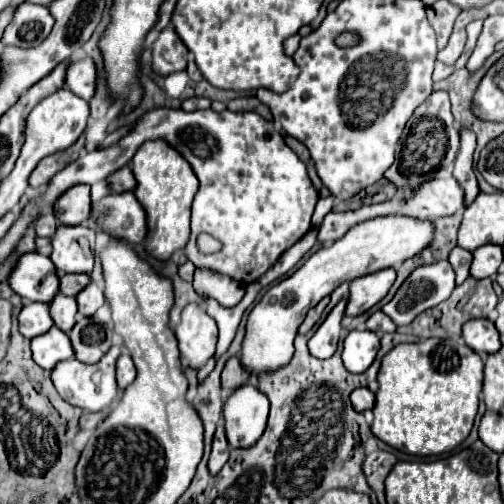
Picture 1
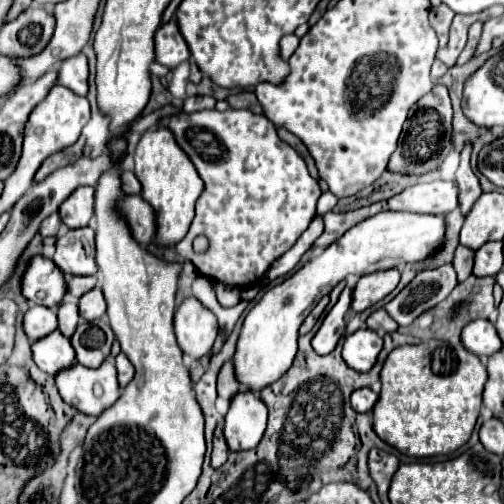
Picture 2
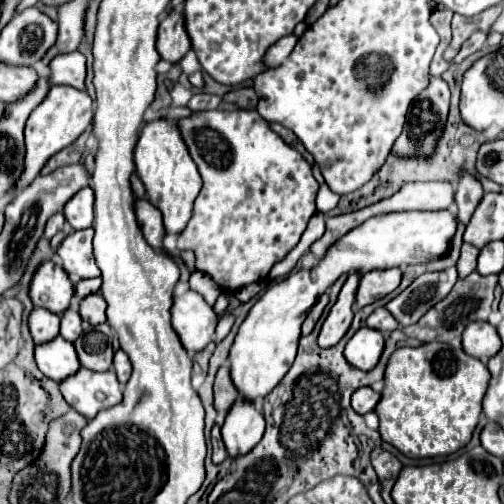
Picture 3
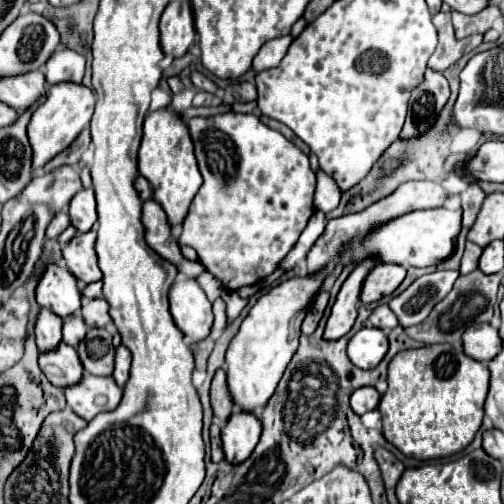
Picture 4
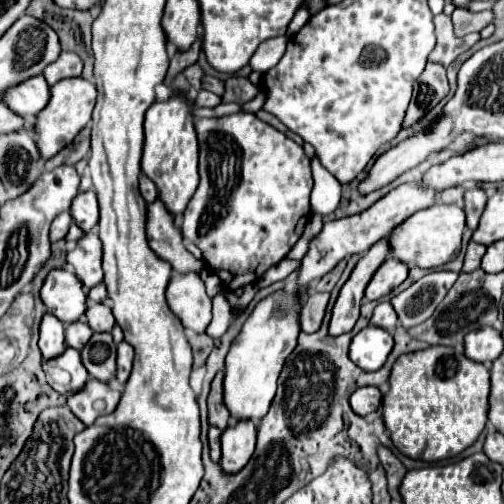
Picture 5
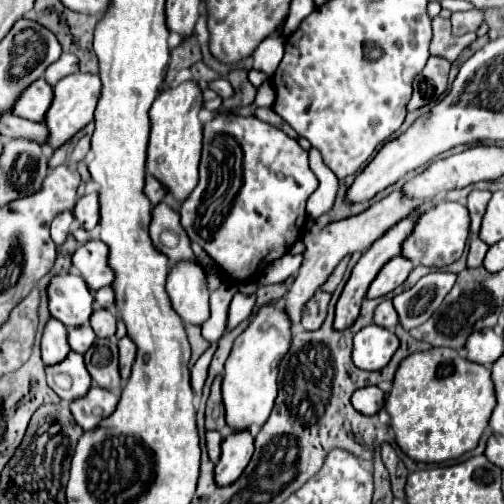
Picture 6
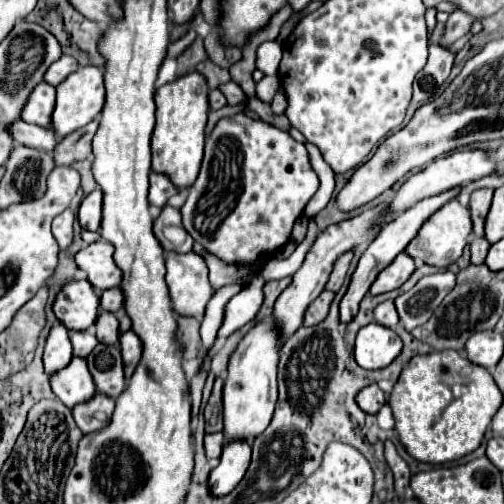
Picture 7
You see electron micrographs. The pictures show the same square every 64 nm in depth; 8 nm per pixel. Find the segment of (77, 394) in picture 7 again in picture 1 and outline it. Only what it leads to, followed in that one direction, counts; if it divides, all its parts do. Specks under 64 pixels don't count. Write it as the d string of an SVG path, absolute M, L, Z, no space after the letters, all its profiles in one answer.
M56 326L50 328L48 332L32 338L32 358L44 370L52 370L52 366L56 366L56 362L68 360L72 356L74 356L74 352L72 352L68 336L64 332L60 332Z

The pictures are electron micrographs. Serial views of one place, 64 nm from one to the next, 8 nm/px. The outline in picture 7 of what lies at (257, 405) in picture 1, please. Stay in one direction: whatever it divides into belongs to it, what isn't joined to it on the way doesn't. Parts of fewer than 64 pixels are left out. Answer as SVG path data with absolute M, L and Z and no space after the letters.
M230 440L224 444L220 464L210 474L212 494L224 496L226 492L232 492L232 488L236 488L250 464L250 454L252 448L246 440Z

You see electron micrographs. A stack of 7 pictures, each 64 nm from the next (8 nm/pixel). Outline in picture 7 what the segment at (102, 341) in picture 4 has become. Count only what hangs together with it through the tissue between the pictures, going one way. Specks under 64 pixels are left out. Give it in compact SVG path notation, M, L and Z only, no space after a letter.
M98 344L88 354L86 360L88 360L88 370L94 378L96 390L104 392L106 396L118 398L126 386L120 348L116 344Z

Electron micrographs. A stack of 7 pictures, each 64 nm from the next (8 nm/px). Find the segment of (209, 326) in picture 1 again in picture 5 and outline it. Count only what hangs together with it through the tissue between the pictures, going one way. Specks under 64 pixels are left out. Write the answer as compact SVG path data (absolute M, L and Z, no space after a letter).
M174 272L166 298L170 310L178 316L182 326L194 334L204 334L212 320L212 300L204 290L204 282L198 274Z

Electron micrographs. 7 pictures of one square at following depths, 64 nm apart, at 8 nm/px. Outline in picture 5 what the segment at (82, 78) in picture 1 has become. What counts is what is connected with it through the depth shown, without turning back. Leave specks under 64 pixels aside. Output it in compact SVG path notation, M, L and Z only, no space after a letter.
M60 52L60 56L52 64L48 64L48 68L44 68L44 78L52 86L64 78L80 76L82 68L84 62L76 52Z

